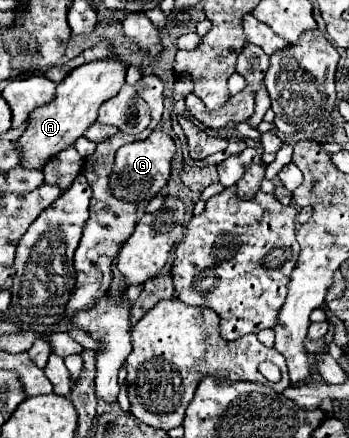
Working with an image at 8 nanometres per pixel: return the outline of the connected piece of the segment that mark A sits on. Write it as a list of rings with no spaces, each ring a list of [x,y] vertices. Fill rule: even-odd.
[[[106,57],[98,61],[84,63],[70,71],[58,85],[54,101],[34,109],[28,119],[26,133],[18,139],[18,147],[22,149],[22,165],[26,167],[44,167],[44,163],[60,153],[62,149],[74,145],[78,137],[84,135],[88,125],[92,125],[98,117],[98,107],[114,97],[124,85],[128,63],[122,57]]]

